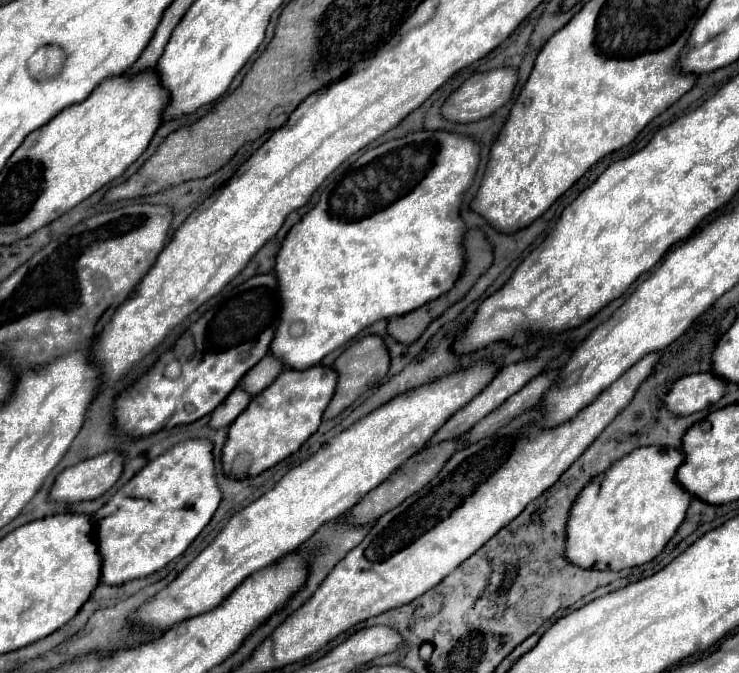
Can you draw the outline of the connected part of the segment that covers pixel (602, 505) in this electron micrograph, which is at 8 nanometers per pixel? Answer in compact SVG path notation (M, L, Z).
M644 447L644 449L634 449L632 453L628 453L628 457L616 461L616 465L608 469L608 473L596 475L580 491L576 505L572 505L572 513L568 515L566 545L564 545L566 561L582 569L612 569L612 571L632 569L650 563L676 533L678 525L684 521L686 509L692 499L674 479L682 459L684 455L680 449Z

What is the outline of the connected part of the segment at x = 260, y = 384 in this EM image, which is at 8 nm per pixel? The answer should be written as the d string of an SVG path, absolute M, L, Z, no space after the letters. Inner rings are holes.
M266 355L258 365L254 365L240 381L240 387L246 389L248 395L258 395L262 389L266 389L282 371L282 363L276 361L272 355Z

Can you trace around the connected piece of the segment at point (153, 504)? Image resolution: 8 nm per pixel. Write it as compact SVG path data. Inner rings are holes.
M188 439L152 459L94 513L98 553L102 559L100 583L122 585L166 567L210 523L220 497L210 441Z

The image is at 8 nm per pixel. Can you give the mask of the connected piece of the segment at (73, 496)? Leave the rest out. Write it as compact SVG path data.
M112 451L64 469L50 489L50 499L56 503L80 503L100 497L120 477L122 461L124 457Z

